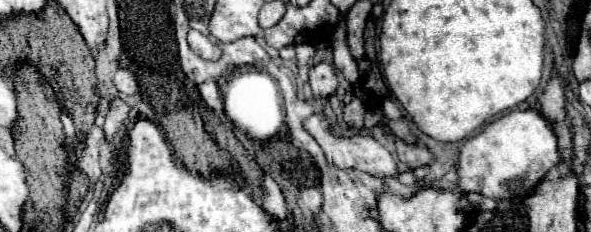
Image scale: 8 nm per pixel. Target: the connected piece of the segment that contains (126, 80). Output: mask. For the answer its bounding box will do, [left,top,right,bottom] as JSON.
[114,69,138,95]

